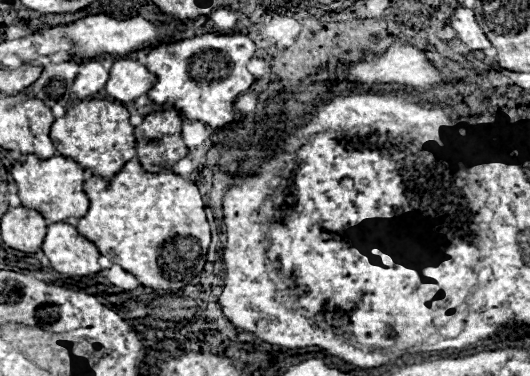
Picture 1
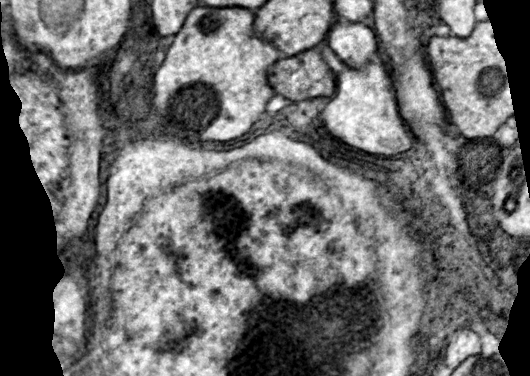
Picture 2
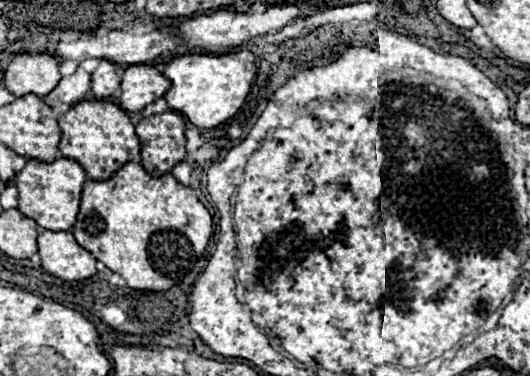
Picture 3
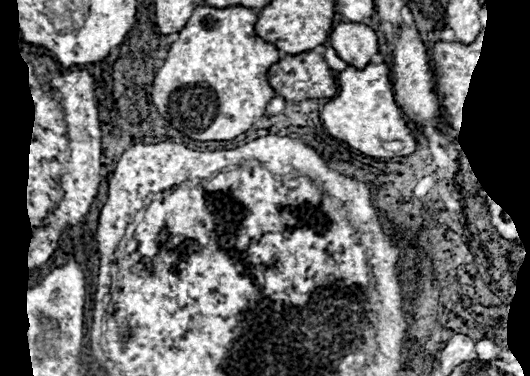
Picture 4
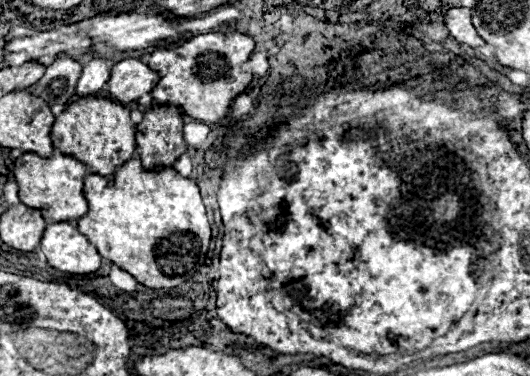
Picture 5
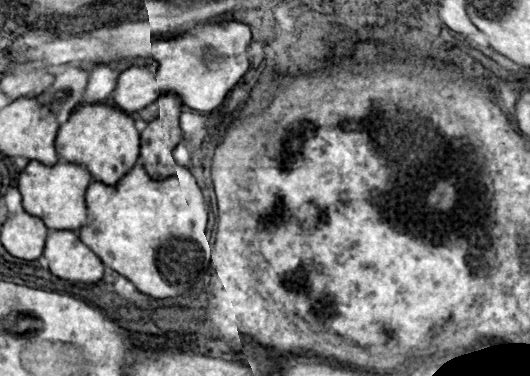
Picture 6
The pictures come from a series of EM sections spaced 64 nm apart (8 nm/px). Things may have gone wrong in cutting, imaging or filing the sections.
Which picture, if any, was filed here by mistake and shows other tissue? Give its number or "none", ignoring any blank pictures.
none

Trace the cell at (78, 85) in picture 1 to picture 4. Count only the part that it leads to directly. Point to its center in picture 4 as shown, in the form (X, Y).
(356, 8)

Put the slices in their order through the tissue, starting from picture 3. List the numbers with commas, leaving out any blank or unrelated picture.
3, 2, 4, 6, 5, 1

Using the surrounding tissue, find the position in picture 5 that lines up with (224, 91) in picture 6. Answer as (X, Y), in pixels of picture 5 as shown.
(228, 101)

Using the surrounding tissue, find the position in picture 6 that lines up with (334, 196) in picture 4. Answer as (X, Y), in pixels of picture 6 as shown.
(280, 111)

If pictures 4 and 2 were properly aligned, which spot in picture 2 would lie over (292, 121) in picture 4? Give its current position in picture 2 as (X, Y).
(290, 120)

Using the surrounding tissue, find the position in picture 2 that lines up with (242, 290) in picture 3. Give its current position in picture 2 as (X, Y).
(172, 181)

